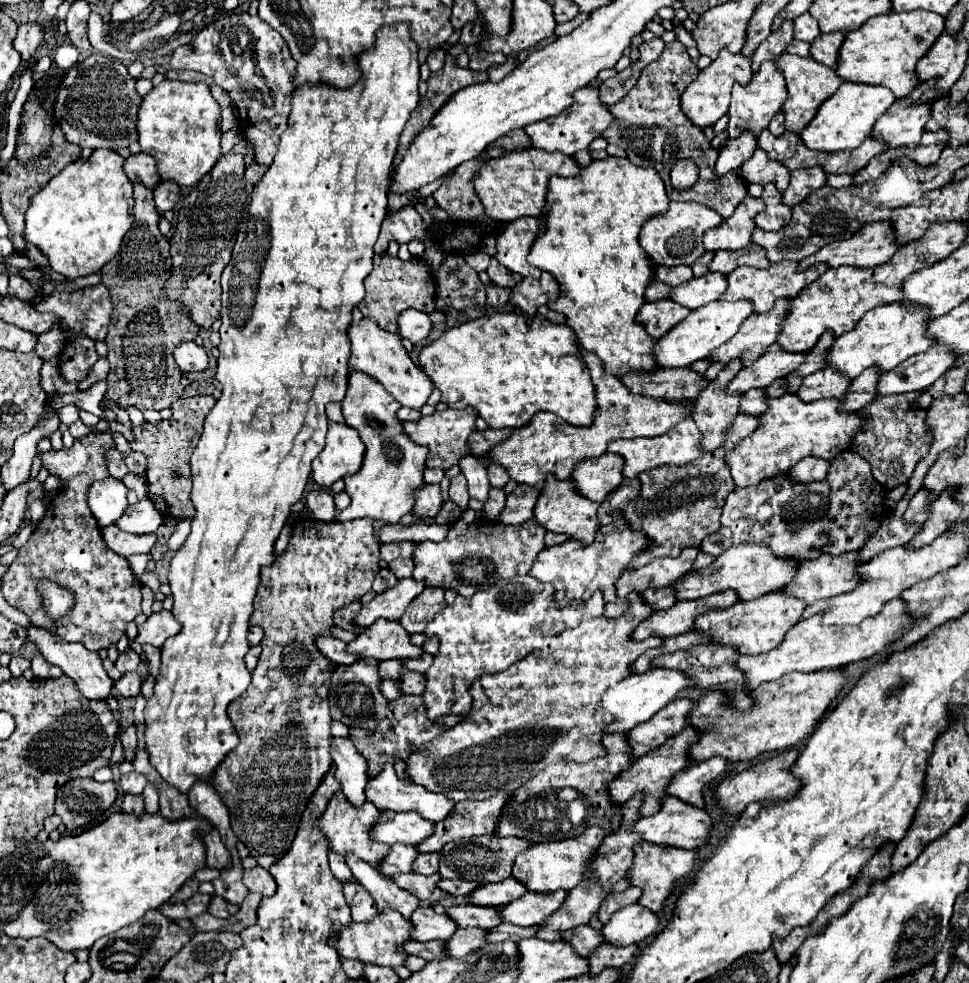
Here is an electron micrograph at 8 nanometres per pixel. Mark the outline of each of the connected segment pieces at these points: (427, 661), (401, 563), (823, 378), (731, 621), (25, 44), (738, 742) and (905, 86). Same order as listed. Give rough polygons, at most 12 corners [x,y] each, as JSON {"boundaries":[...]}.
{"boundaries":[[[424,653],[418,659],[408,659],[406,667],[426,673],[434,657]],[[394,559],[390,569],[398,579],[412,577],[412,559]],[[834,367],[808,375],[796,395],[806,403],[842,399],[850,379]],[[786,591],[708,611],[694,629],[740,655],[778,647],[806,603]],[[22,23],[14,47],[28,61],[44,39],[40,23]],[[844,669],[792,671],[732,707],[712,691],[692,727],[694,761],[750,761],[806,739]],[[932,11],[878,15],[848,33],[836,73],[898,99],[944,31]]]}

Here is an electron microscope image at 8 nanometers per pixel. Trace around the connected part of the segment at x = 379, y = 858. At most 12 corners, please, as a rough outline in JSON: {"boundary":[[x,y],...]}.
{"boundary":[[338,791],[316,821],[338,855],[354,853],[380,871],[388,845],[372,841],[380,817]]}

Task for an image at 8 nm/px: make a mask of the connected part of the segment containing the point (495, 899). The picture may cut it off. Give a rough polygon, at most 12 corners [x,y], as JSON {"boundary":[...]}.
{"boundary":[[514,877],[486,883],[468,895],[482,907],[502,907],[528,889]]}

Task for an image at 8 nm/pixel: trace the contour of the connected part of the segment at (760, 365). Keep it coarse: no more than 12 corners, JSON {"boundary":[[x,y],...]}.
{"boundary":[[778,343],[742,367],[730,393],[768,387],[796,371],[808,353],[784,351]]}

